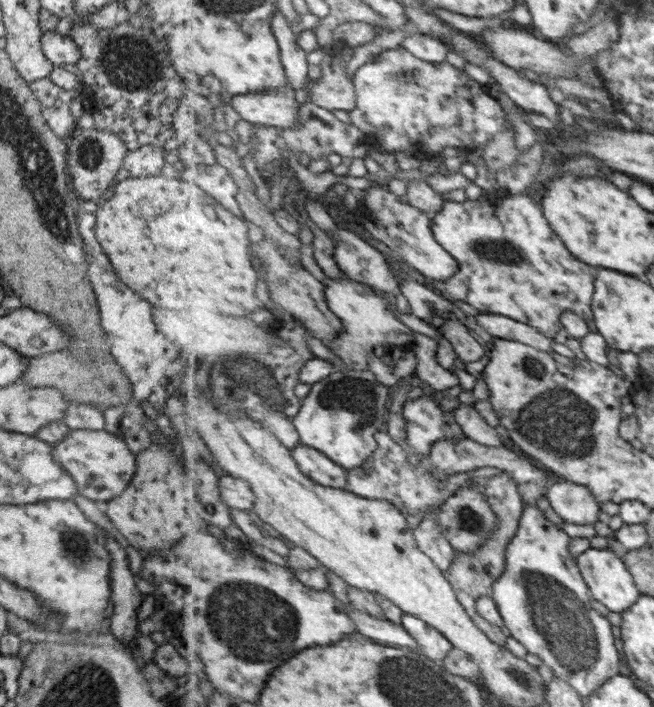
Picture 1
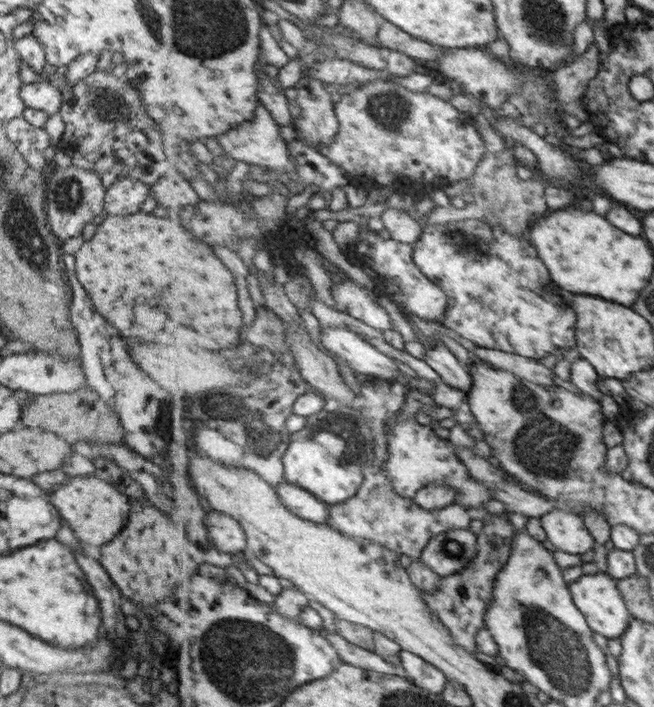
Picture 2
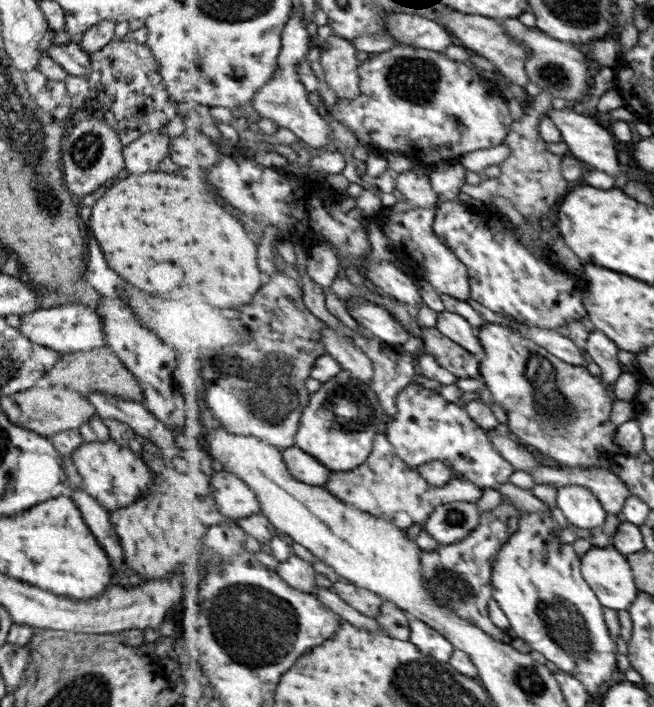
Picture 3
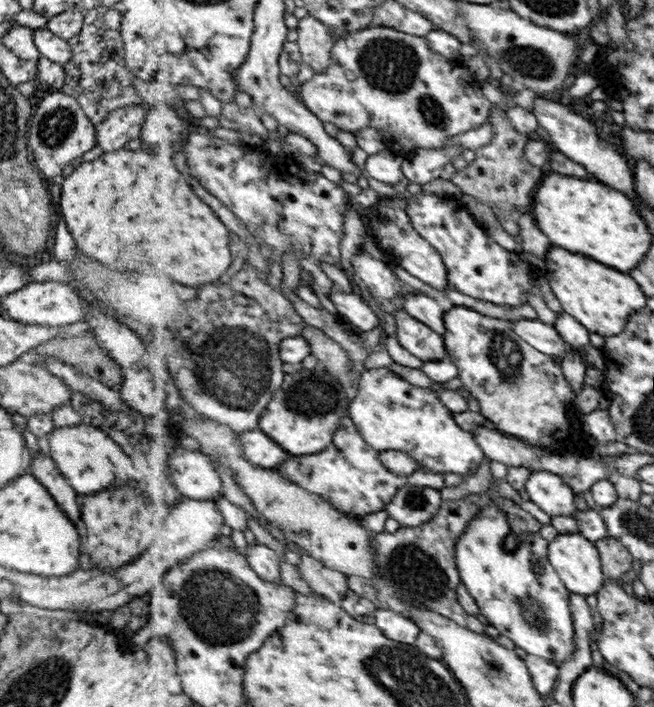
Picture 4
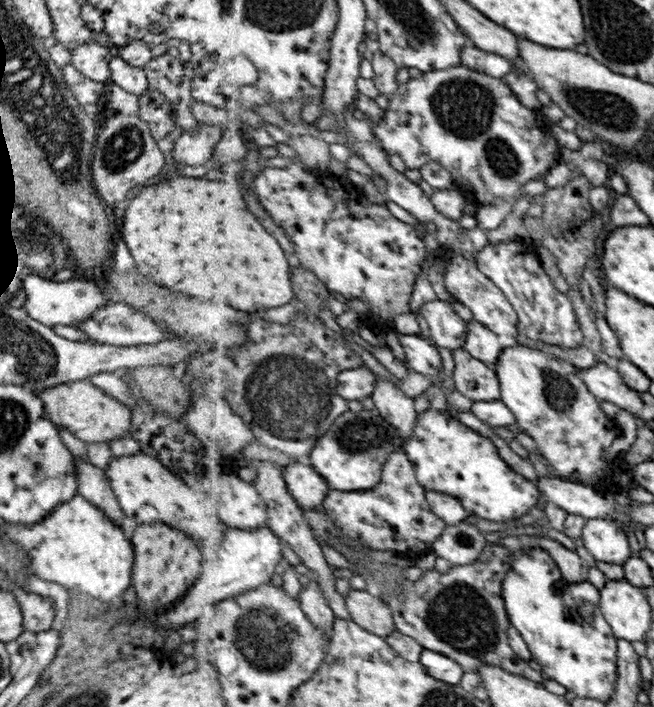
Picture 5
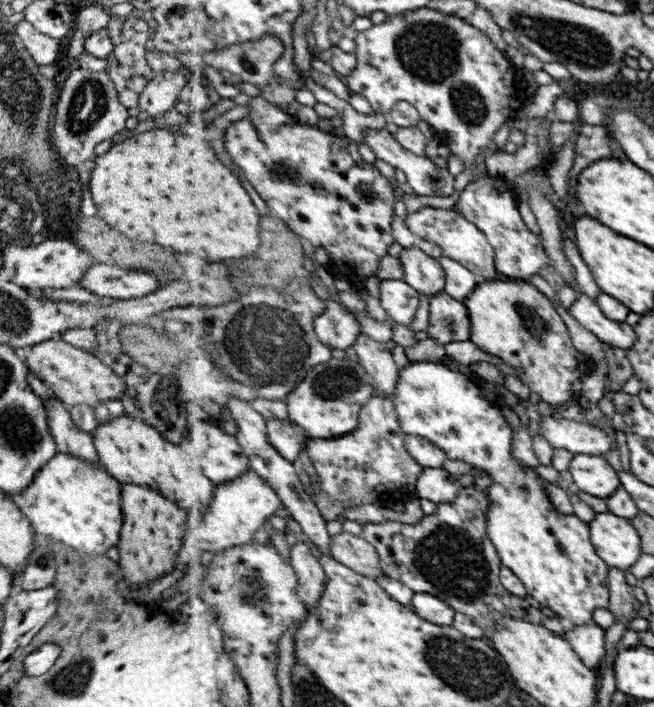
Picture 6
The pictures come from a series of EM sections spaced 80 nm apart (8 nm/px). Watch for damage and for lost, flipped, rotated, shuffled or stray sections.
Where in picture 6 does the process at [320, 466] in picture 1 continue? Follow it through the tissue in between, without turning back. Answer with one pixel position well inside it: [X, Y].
[282, 435]

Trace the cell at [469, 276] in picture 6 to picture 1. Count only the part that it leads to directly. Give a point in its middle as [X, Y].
[468, 349]

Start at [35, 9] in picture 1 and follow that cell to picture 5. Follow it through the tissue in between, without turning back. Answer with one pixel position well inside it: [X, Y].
[68, 28]

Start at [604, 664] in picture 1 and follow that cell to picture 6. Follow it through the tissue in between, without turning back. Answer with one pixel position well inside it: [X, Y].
[554, 554]

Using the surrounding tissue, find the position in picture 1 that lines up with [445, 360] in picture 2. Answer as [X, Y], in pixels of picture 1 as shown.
[460, 329]

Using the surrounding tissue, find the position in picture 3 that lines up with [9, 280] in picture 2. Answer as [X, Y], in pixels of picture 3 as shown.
[26, 236]

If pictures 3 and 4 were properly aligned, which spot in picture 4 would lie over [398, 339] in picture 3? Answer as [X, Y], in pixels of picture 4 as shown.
[367, 322]

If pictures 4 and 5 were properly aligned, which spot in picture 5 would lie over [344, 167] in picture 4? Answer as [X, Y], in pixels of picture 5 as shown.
[411, 203]

